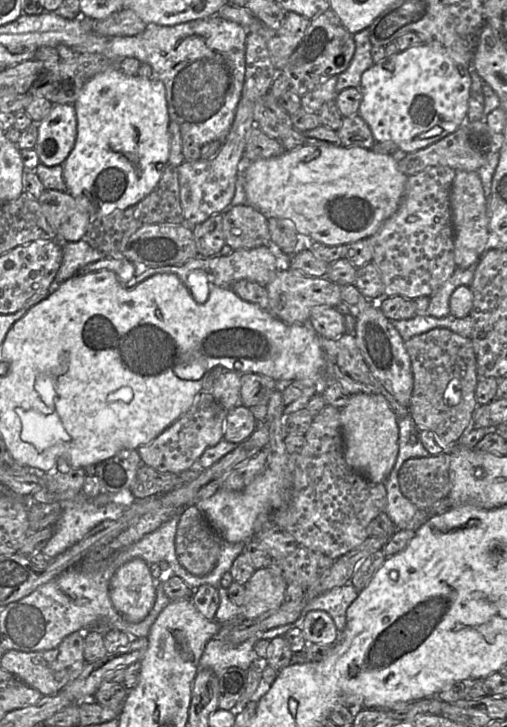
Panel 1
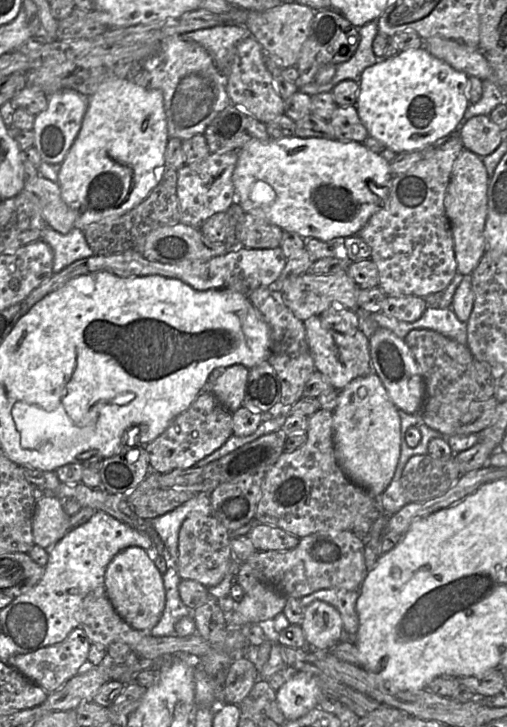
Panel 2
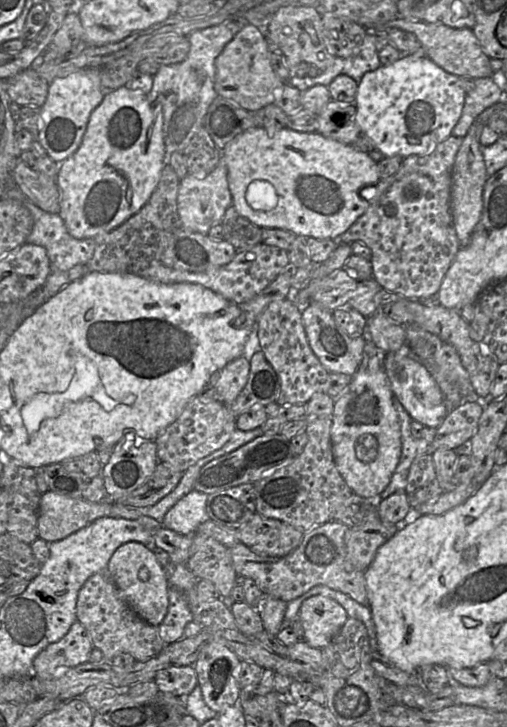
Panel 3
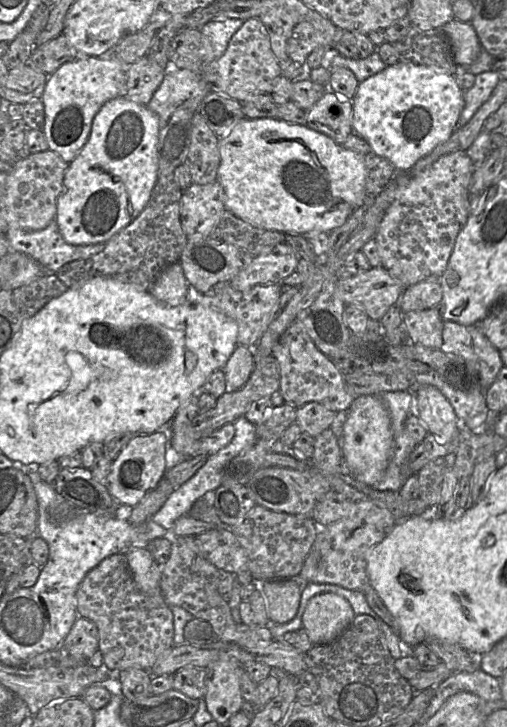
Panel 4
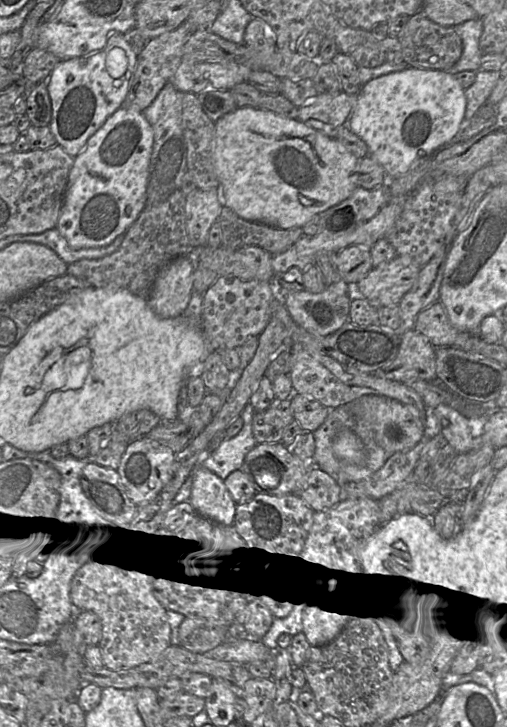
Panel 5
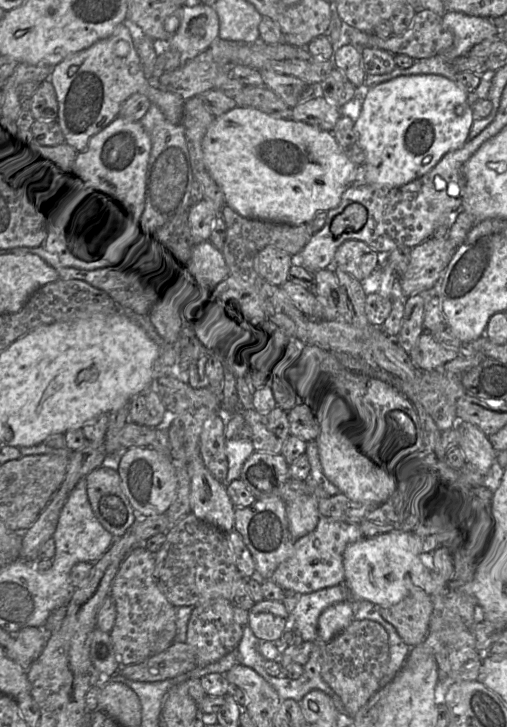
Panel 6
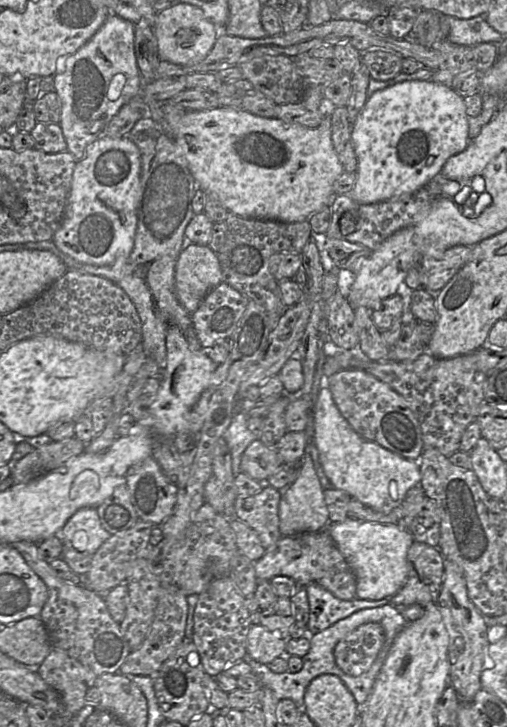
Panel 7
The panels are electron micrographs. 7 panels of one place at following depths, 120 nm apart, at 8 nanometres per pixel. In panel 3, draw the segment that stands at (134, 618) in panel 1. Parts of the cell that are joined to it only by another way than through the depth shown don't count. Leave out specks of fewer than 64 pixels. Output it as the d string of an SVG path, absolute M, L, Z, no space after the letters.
M128 542L115 551L107 570L124 602L144 621L160 626L168 612L169 582L155 554L141 543Z

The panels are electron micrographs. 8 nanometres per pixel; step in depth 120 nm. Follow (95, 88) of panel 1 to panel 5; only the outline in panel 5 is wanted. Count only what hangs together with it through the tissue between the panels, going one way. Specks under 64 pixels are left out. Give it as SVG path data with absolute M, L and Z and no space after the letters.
M120 107L74 157L56 228L74 249L99 248L124 235L146 206L153 129L142 112Z

